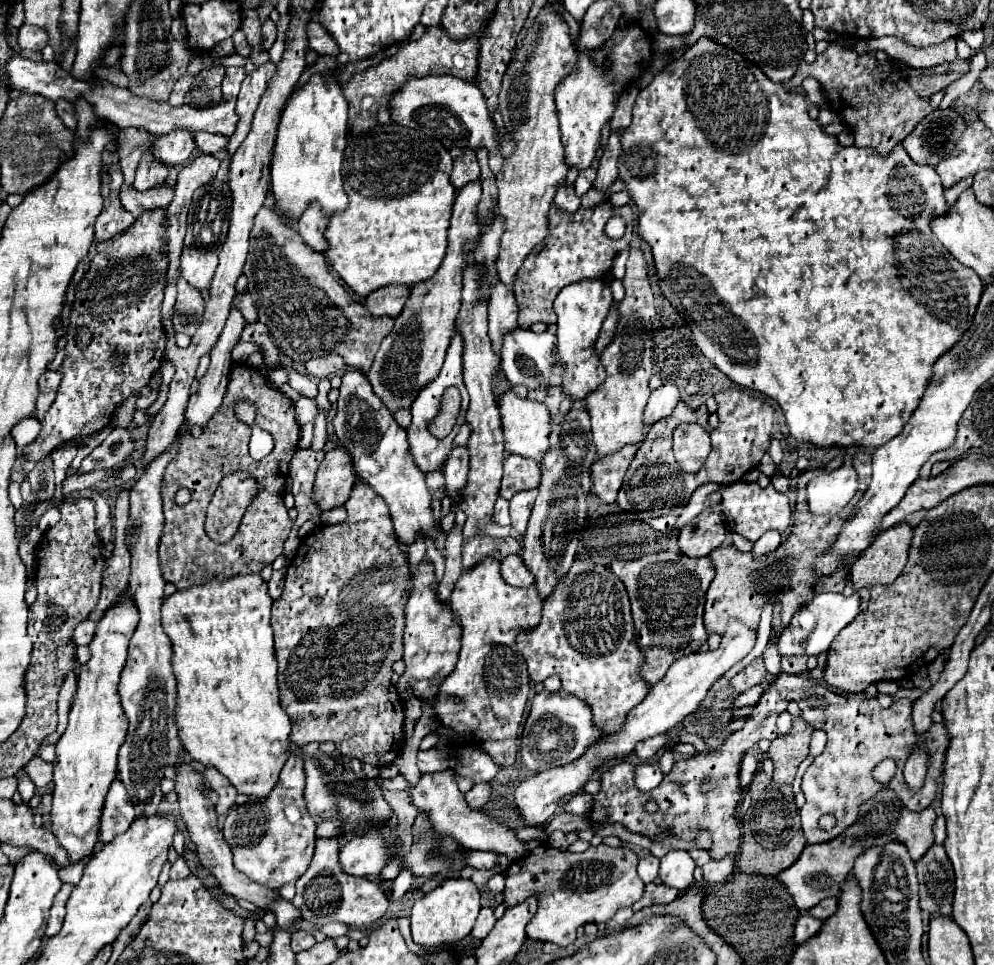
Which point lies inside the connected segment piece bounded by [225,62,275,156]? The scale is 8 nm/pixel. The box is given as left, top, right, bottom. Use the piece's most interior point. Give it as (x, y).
(254, 86)

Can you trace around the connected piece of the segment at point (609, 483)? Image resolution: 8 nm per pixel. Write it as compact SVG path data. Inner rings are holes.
M637 444L633 446L623 446L617 454L609 454L609 458L599 458L591 466L591 476L593 476L593 492L607 504L613 504L617 498L617 492L621 488L623 476L635 458Z

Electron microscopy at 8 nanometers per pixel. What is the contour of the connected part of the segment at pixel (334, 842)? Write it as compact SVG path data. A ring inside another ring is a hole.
M317 838L315 854L307 872L295 884L297 894L293 898L293 906L301 912L301 916L315 926L323 926L327 922L343 922L347 926L363 928L371 926L375 920L381 920L387 912L389 900L383 890L371 882L369 878L353 878L345 874L339 864L339 840L337 838Z

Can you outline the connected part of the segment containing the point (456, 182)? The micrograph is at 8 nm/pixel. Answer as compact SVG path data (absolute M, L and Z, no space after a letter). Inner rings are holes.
M451 148L449 152L453 156L451 184L455 186L455 190L459 190L467 182L473 182L473 180L479 178L479 164L477 164L477 158L475 158L475 150Z

